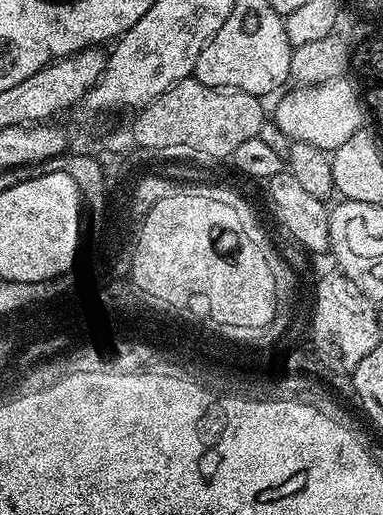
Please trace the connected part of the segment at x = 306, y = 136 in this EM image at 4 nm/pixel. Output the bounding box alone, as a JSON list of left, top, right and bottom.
[273,77,367,153]

